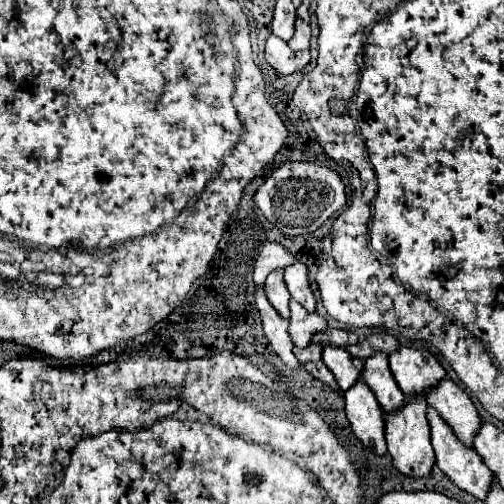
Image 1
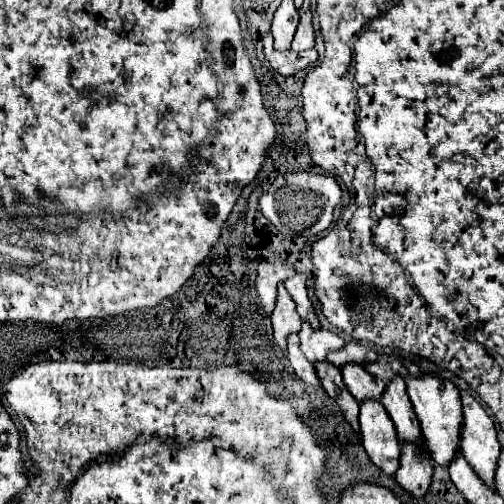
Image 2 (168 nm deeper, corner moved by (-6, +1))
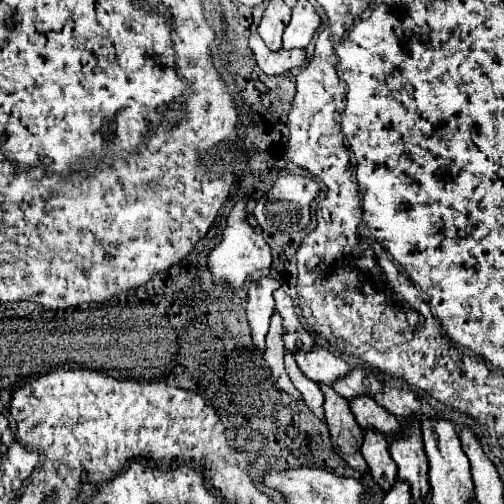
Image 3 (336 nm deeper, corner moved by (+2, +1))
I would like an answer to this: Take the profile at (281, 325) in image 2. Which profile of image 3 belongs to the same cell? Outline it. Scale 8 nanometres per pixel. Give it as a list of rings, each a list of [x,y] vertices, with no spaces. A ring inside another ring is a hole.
[[[278,313],[272,315],[272,323],[270,323],[270,331],[266,335],[266,351],[264,351],[264,359],[272,371],[272,379],[278,383],[278,387],[282,391],[286,391],[288,395],[292,395],[296,401],[302,401],[300,393],[296,391],[296,387],[292,385],[292,381],[288,379],[286,371],[284,371],[284,343],[282,343],[282,319]]]

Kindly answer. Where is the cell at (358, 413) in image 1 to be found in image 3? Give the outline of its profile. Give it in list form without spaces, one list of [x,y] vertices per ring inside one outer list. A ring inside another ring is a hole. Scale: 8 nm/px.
[[[364,431],[364,443],[362,443],[362,455],[370,467],[370,473],[374,481],[382,487],[382,491],[388,491],[396,483],[396,463],[392,461],[388,453],[388,441],[384,435],[376,431]]]

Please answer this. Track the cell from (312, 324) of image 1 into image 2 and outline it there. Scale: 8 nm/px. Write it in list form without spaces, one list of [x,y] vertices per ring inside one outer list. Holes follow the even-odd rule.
[[[302,325],[300,329],[300,347],[302,347],[302,353],[306,355],[306,359],[310,363],[316,363],[316,361],[326,361],[326,353],[332,351],[332,349],[340,349],[344,345],[344,339],[340,335],[336,335],[334,331],[324,331],[324,329],[318,329],[314,331],[310,325]]]

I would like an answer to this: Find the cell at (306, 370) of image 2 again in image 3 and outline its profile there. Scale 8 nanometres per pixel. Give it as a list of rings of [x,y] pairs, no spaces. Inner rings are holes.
[[[286,353],[286,373],[288,373],[290,381],[294,383],[294,387],[302,393],[302,399],[310,407],[310,411],[316,413],[316,417],[324,419],[324,409],[322,409],[324,393],[322,393],[322,389],[314,381],[310,381],[308,377],[304,377],[304,373],[300,373],[292,353]]]

